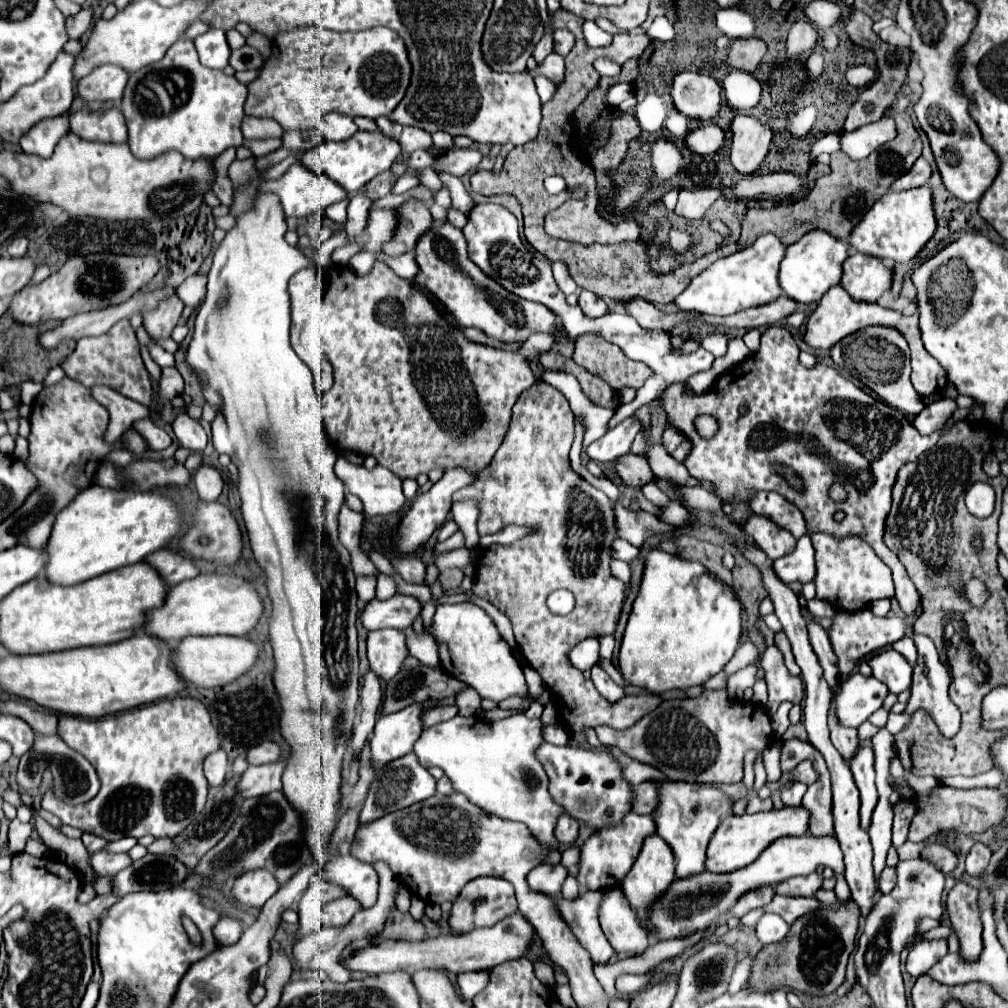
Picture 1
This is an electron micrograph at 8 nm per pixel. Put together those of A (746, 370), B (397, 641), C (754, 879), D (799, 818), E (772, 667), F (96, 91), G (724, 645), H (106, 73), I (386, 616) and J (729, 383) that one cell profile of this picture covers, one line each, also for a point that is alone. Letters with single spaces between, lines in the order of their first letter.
A J
B
C
D
E
F H
G
I

